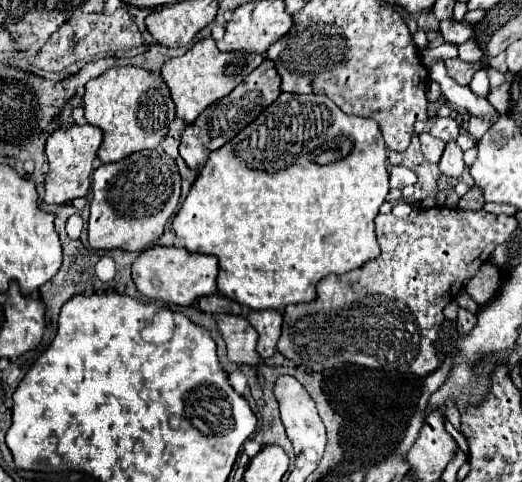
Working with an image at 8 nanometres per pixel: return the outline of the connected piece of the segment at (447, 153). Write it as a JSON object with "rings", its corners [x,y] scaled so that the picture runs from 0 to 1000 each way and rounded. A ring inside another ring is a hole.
{"rings":[[[858,293],[854,297],[854,309],[847,317],[847,330],[843,330],[843,355],[854,363],[854,367],[881,367],[885,355],[889,355],[889,334],[885,334],[885,309],[874,301],[874,293]]]}

